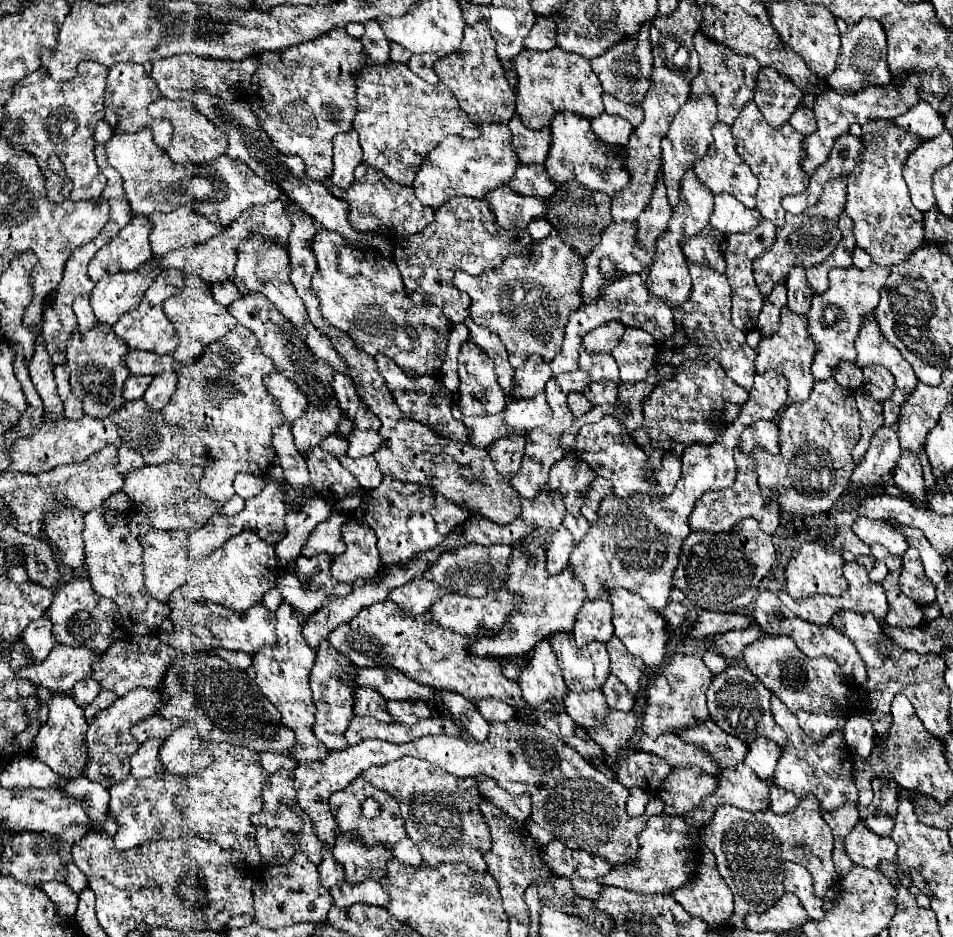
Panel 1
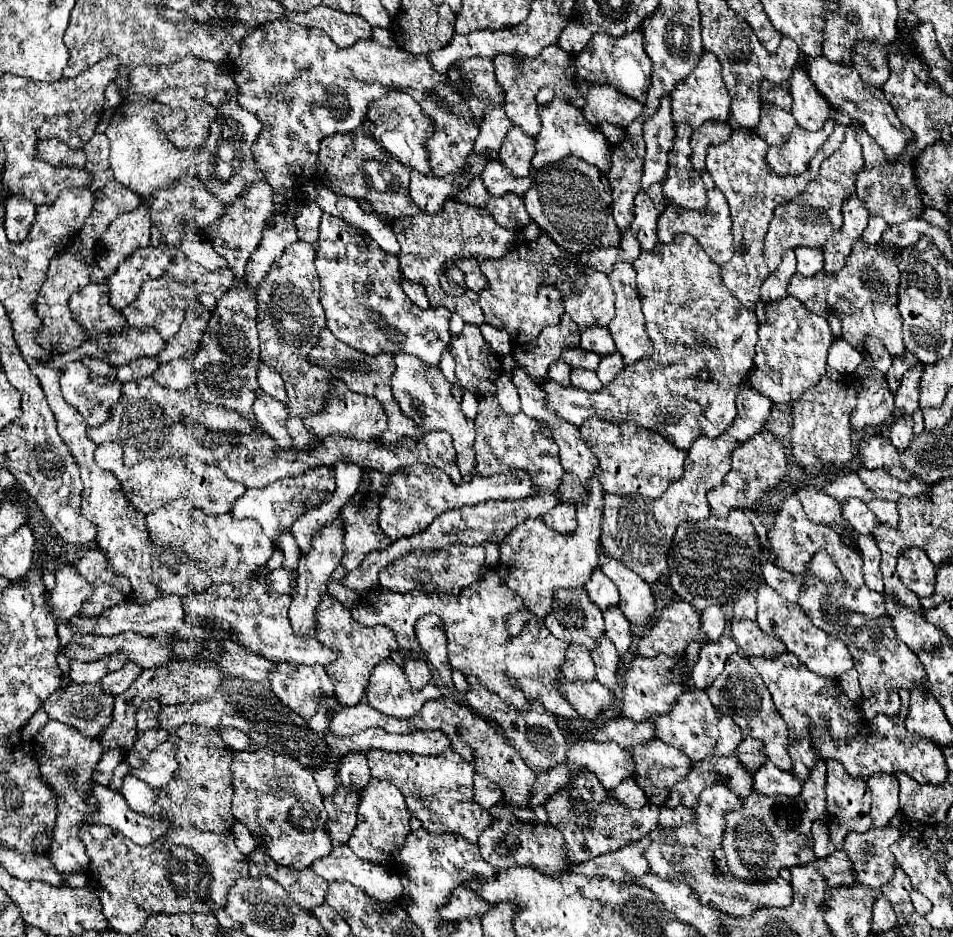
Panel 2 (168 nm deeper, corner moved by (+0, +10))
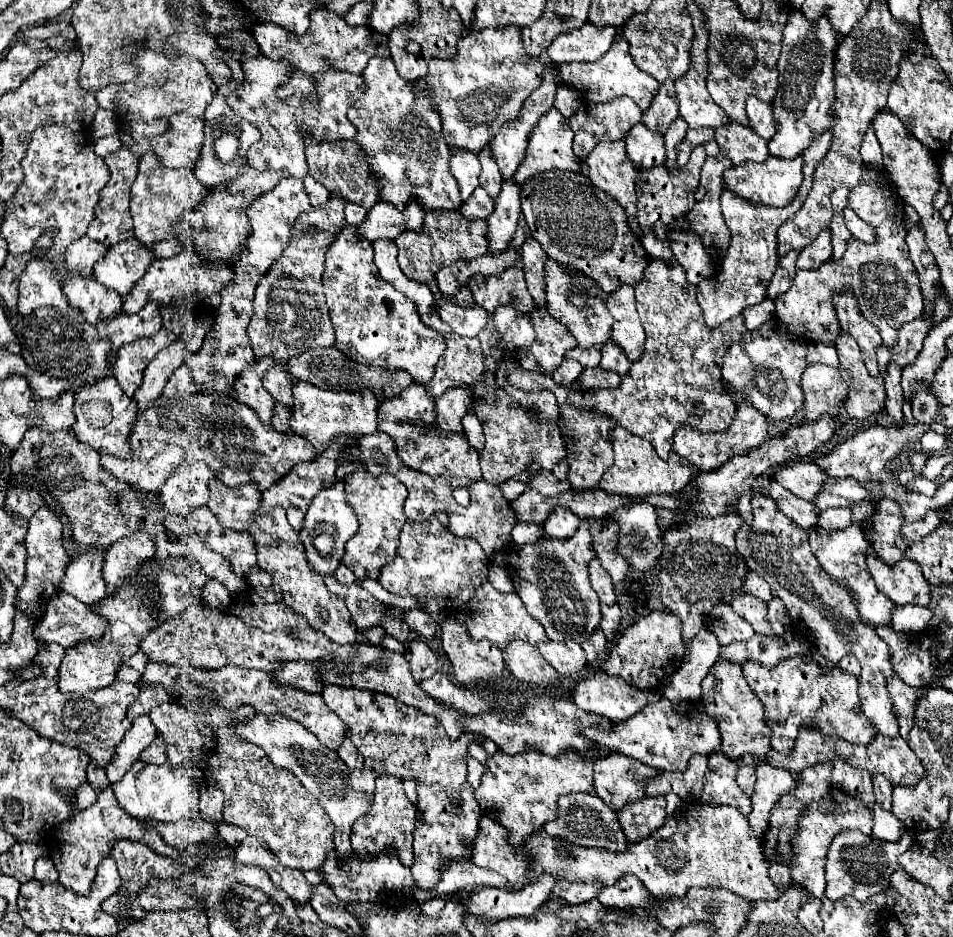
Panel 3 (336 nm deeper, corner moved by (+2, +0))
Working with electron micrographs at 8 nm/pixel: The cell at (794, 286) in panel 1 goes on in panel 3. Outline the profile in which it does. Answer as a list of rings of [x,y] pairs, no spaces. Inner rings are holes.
[[[824,229],[806,249],[800,251],[796,267],[798,269],[816,269],[818,265],[826,263],[832,257],[832,243],[830,243],[830,229]]]

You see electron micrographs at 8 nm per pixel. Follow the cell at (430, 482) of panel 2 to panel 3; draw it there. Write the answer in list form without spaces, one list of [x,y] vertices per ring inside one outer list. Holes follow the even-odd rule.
[[[542,471],[538,477],[532,479],[530,489],[540,491],[542,495],[562,495],[564,491],[570,489],[568,481],[560,481],[552,475],[552,471]]]

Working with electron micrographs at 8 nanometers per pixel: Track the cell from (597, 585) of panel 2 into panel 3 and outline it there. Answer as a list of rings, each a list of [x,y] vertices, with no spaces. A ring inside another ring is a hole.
[[[594,557],[590,561],[590,583],[592,583],[592,589],[598,593],[600,601],[606,603],[606,605],[614,605],[616,603],[616,595],[614,595],[614,585],[610,581],[610,575],[606,573],[606,569],[602,569],[600,561]]]

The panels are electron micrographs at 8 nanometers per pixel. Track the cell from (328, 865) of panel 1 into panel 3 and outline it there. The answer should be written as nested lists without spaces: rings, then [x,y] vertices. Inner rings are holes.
[[[356,769],[352,771],[350,775],[350,785],[358,791],[366,791],[366,793],[372,793],[374,791],[374,779],[378,777],[378,773],[374,773],[372,769]]]

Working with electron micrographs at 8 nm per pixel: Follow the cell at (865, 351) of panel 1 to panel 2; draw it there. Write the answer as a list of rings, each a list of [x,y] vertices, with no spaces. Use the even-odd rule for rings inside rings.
[[[856,241],[846,265],[832,275],[820,271],[816,277],[802,277],[796,273],[788,283],[788,293],[798,297],[808,311],[826,317],[826,309],[834,309],[842,321],[842,337],[860,353],[866,351],[866,339],[878,337],[892,357],[904,353],[902,343],[902,319],[896,309],[898,305],[898,253],[884,253],[878,245],[866,245]]]

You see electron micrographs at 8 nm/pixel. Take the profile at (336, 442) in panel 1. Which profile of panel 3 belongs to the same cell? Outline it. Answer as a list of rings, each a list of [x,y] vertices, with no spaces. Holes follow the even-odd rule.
[[[298,381],[294,385],[294,405],[290,409],[290,429],[308,439],[316,453],[326,451],[326,445],[332,443],[332,437],[338,433],[356,433],[356,435],[368,435],[376,433],[376,407],[378,399],[370,389],[362,389],[356,393],[336,393],[336,391],[324,391],[310,383]]]

